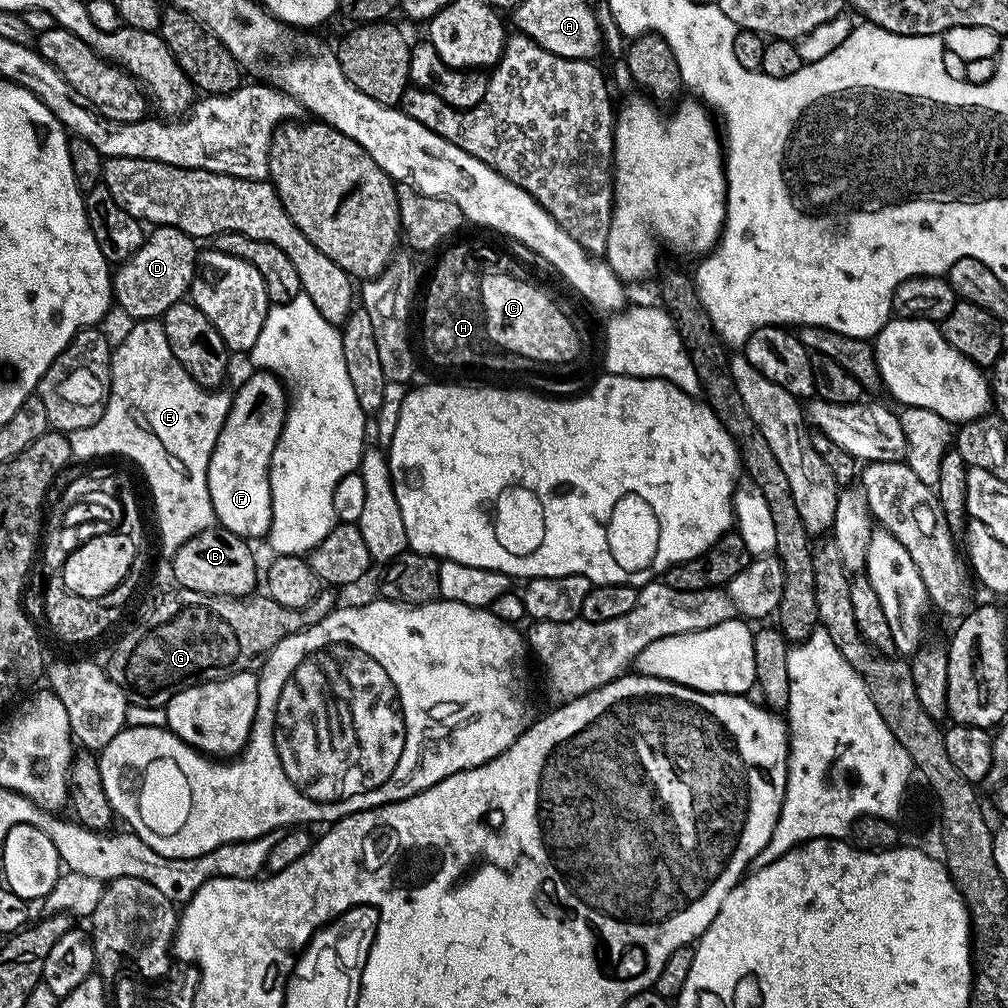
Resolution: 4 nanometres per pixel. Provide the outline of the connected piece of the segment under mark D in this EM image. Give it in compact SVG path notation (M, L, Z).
M156 226L147 233L142 245L129 260L115 269L112 295L115 307L121 308L133 321L163 317L170 306L189 295L198 272L197 241L177 228Z

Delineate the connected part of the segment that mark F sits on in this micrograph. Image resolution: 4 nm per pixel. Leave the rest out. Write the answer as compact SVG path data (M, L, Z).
M256 370L240 384L237 392L231 393L232 408L228 411L226 422L218 434L218 442L214 446L214 454L210 454L208 467L208 489L210 502L214 506L219 527L230 530L245 538L252 536L267 537L272 507L270 506L270 462L274 454L274 446L278 446L278 438L282 434L284 420L288 416L289 395L277 376L270 372Z

